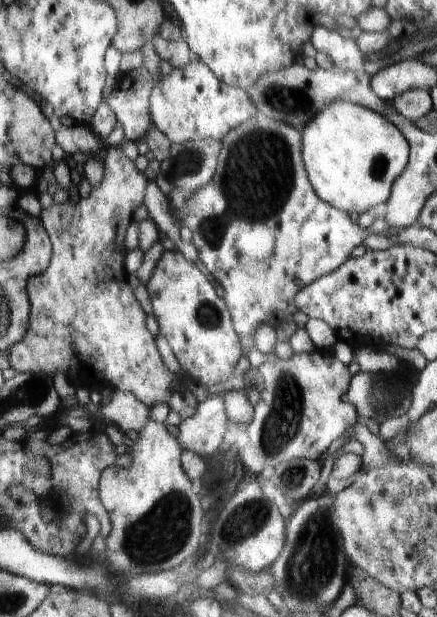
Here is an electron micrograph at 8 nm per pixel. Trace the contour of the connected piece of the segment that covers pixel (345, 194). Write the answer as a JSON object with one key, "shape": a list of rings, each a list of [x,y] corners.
{"shape":[[[335,100],[332,104],[325,104],[324,111],[319,112],[299,129],[308,180],[321,200],[334,208],[341,208],[342,212],[355,212],[355,215],[367,211],[373,213],[376,206],[388,203],[393,184],[408,167],[411,146],[401,130],[384,117],[383,113],[352,104],[347,100]]]}

